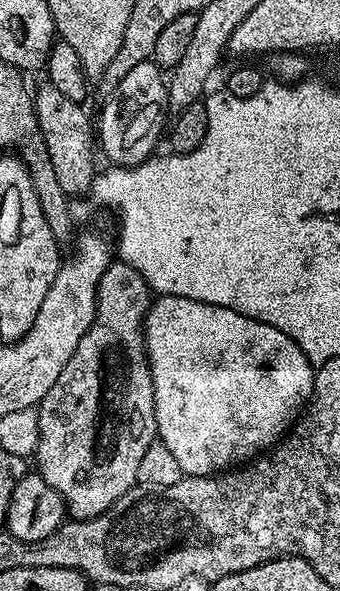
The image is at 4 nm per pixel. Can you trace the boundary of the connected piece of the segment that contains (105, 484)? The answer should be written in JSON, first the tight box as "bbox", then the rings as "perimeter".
{"bbox":[33,262,157,520],"perimeter":[[[112,262],[107,267],[105,273],[99,282],[99,292],[97,293],[97,309],[95,310],[95,320],[91,328],[81,337],[77,344],[69,363],[61,370],[61,375],[54,382],[49,393],[45,394],[43,400],[38,403],[39,412],[39,440],[37,449],[33,456],[33,462],[37,466],[37,474],[45,477],[45,482],[51,485],[57,491],[65,504],[65,511],[72,520],[92,519],[101,513],[108,511],[119,499],[127,499],[130,496],[131,487],[137,484],[137,468],[141,462],[141,456],[145,454],[145,449],[149,449],[151,443],[156,442],[157,432],[155,429],[155,390],[153,389],[153,377],[151,376],[151,366],[147,363],[147,347],[143,343],[143,318],[147,315],[153,302],[153,292],[147,286],[145,277],[137,273],[125,262]]]}

